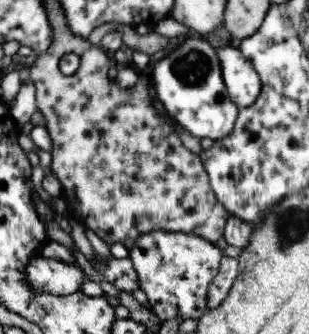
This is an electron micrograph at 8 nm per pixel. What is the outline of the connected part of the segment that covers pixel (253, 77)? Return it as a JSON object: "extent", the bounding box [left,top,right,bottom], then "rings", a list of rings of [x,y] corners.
{"extent":[217,42,261,109],"rings":[[[235,42],[217,49],[228,98],[239,109],[251,107],[258,99],[261,80],[249,59],[244,58]]]}

